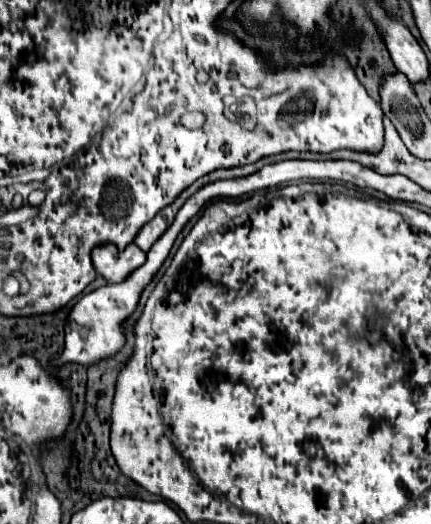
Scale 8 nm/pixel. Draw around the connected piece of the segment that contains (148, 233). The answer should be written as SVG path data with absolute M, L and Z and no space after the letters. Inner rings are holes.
M221 170L211 172L211 174L205 174L205 176L201 176L201 180L197 180L195 184L191 184L189 188L185 188L185 192L181 192L181 196L177 196L177 200L173 200L173 204L169 204L169 208L163 208L149 224L145 224L145 228L139 230L139 234L135 236L133 242L135 242L141 250L147 252L147 250L151 248L151 244L171 226L171 222L173 222L177 210L183 206L183 202L185 202L193 192L197 192L201 186L205 186L205 184L209 184L209 182L215 182L215 180L221 180Z

